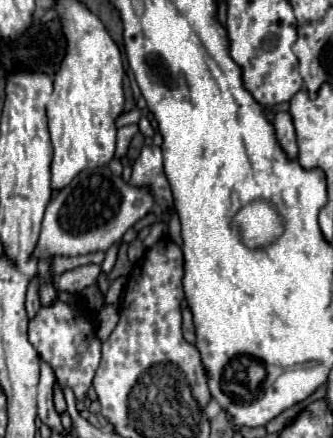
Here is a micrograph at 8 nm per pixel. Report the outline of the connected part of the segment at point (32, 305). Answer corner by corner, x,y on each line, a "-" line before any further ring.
33,276
29,286
27,286
27,300
25,300
25,308
27,308
29,318
33,318
41,306
41,300
37,298
37,286
39,286
39,278

